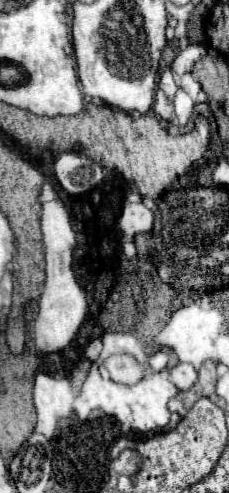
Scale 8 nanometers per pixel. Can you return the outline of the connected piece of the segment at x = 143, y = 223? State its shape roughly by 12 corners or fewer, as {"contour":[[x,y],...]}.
{"contour":[[142,202],[126,203],[119,228],[127,236],[149,232],[153,212]]}

